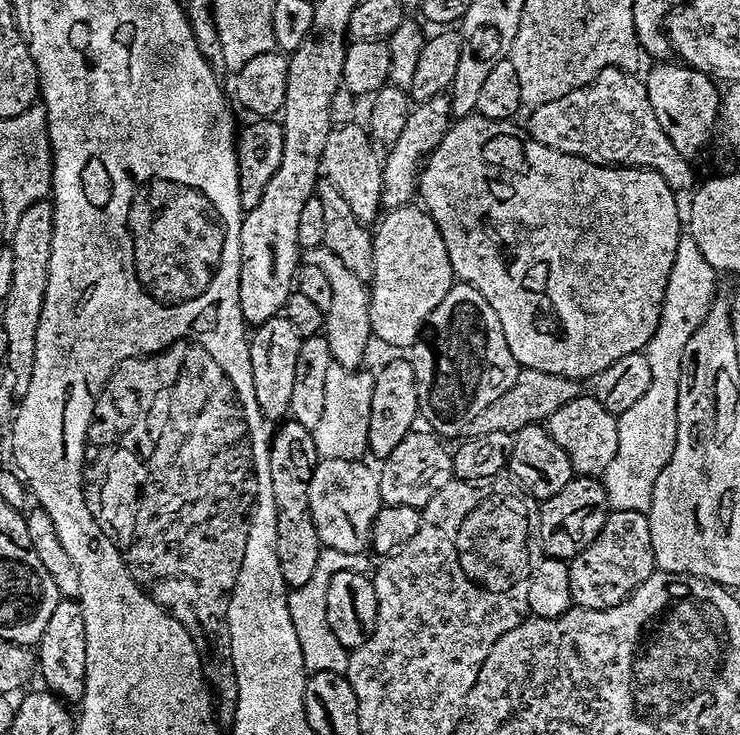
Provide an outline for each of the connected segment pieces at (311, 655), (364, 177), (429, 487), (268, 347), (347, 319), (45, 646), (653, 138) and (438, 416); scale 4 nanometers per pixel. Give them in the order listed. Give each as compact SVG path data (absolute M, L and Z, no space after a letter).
M324 548L318 558L318 566L314 570L310 582L306 586L298 586L288 593L288 609L290 618L294 622L294 630L298 634L298 646L302 646L302 662L305 673L314 672L338 672L348 671L348 653L340 645L338 638L334 638L334 630L330 630L330 622L326 618L326 590L330 586L330 578L339 572L364 572L363 555L342 554L342 550Z
M344 124L333 127L326 138L326 146L322 150L320 171L323 179L329 180L346 198L350 211L363 224L371 225L381 215L382 182L384 170L381 157L376 157L378 151L367 127L356 124Z
M413 430L394 446L389 456L383 457L379 465L380 498L384 504L390 506L410 506L423 509L446 486L450 479L450 452L444 449L439 439L431 431Z
M282 314L255 325L251 333L248 349L250 370L254 378L254 398L258 398L258 410L264 415L265 421L280 422L288 416L301 339L298 330L294 330L294 326Z
M323 246L309 248L303 253L303 263L320 267L326 273L330 287L334 290L334 299L330 301L330 310L326 313L326 335L330 342L330 354L333 361L343 368L359 369L368 352L368 340L373 339L370 326L370 290L365 281L354 278L334 254Z
M61 599L54 606L54 614L50 614L50 622L46 622L46 630L38 645L38 676L44 679L43 687L69 705L79 705L84 696L86 686L86 618L82 614L79 599Z
M620 68L602 70L586 86L531 109L532 117L526 123L528 135L562 154L583 156L605 166L649 168L662 174L672 189L691 189L692 168L688 165L691 163L674 150L674 142L670 142L658 118L654 118L645 81L638 77Z
M463 282L453 283L446 298L434 306L420 339L410 349L410 359L418 390L419 419L425 420L440 438L463 433L494 398L502 398L514 386L521 369L510 354L510 346L506 346L506 334L502 334L502 322L498 322L494 306L474 286Z

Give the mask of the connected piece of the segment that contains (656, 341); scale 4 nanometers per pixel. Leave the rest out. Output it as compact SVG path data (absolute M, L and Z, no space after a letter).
M690 234L681 235L678 242L678 250L674 250L674 266L670 266L670 278L666 282L666 294L662 302L662 314L656 327L655 334L650 338L646 355L650 362L650 386L646 394L630 406L616 421L618 426L618 454L614 454L614 462L606 466L603 474L604 489L608 495L608 507L612 510L634 510L647 514L652 505L654 494L654 482L658 474L670 462L670 454L674 454L674 442L676 441L676 407L678 406L678 378L680 377L680 363L682 362L682 350L686 350L686 342L690 342L690 334L702 326L706 314L710 310L713 300L718 295L716 289L718 273L715 268L702 258L702 250L698 250L698 242Z

